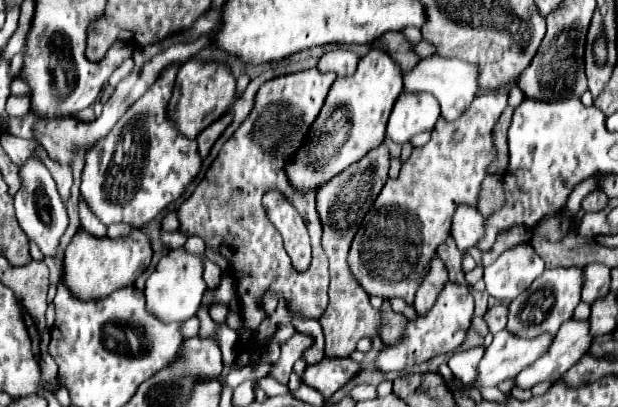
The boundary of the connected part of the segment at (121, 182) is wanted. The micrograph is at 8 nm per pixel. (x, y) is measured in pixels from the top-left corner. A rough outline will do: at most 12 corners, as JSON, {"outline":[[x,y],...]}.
{"outline":[[167,65],[85,153],[81,195],[137,229],[201,171]]}

